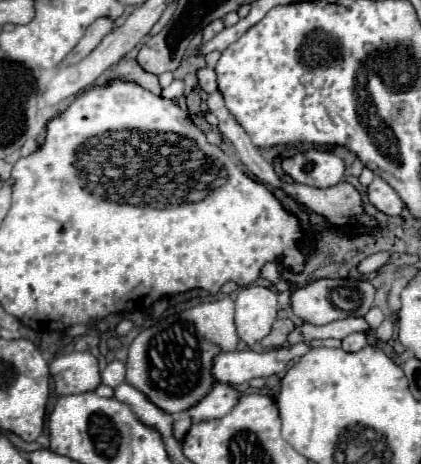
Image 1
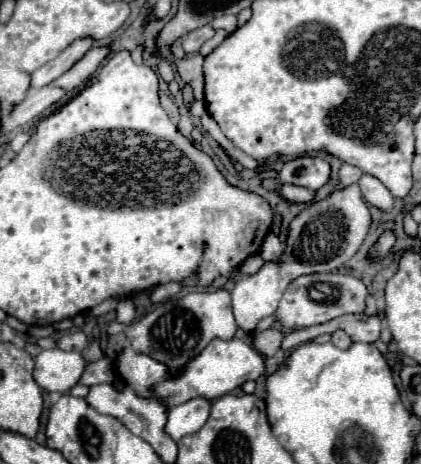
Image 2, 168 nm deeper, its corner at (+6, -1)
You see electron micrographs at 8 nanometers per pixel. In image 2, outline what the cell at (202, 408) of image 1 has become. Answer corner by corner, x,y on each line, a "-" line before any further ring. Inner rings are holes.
192,398
192,402
172,406
168,410
166,432
174,440
180,440
186,434
194,434
196,430
200,430
200,426
204,426
210,410
212,410
212,404
208,402
208,398

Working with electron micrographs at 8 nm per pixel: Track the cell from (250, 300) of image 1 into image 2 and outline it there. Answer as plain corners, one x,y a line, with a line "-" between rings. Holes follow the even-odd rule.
358,184
346,186
344,190
332,192
326,200
310,204
302,214
298,214
288,230
288,244
280,262
266,262
256,274
242,276
232,288
232,308
240,330
252,334
258,322
276,312
278,300
292,278
314,272
332,272
334,268
346,264
364,242
370,228
370,212
364,204

